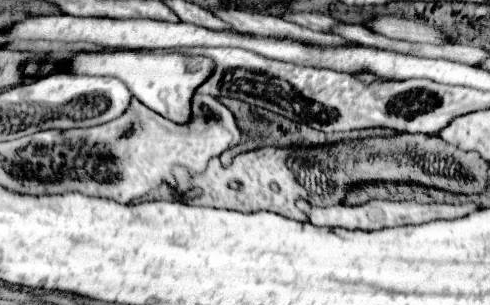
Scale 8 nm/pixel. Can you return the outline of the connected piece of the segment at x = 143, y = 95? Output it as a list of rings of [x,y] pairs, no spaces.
[[[95,50],[95,52],[73,52],[67,60],[59,62],[51,56],[33,54],[21,66],[23,78],[39,80],[55,74],[75,76],[115,76],[123,80],[139,102],[161,114],[175,124],[191,122],[193,96],[215,74],[215,62],[205,56],[189,56],[181,52],[135,52],[135,50]]]

